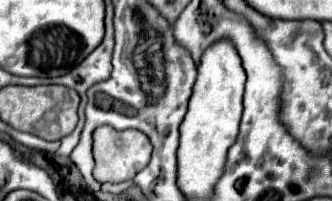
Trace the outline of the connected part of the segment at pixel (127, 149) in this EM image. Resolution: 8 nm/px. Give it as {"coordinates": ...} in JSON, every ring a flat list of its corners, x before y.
{"coordinates":[[99,127,93,133,93,155,95,155,95,169,93,169,93,177,99,183,111,181,111,183,119,183,119,181,127,181,133,179,151,159,151,151,153,145,149,141,149,137,137,129,125,129,125,131,117,131,113,127]]}

